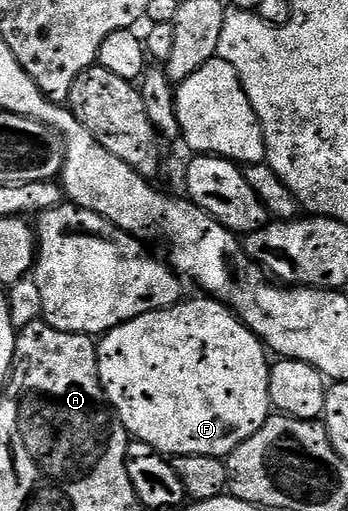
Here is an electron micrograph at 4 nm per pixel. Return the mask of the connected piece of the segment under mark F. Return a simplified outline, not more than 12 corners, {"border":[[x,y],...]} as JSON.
{"border":[[199,295],[98,338],[107,404],[168,458],[272,416],[268,350]]}

